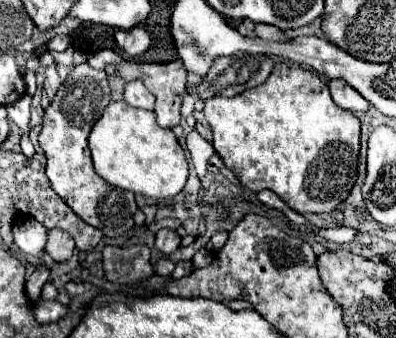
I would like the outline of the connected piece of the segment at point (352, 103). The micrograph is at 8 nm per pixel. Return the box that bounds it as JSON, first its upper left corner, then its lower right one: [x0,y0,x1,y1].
[328,79,370,113]

